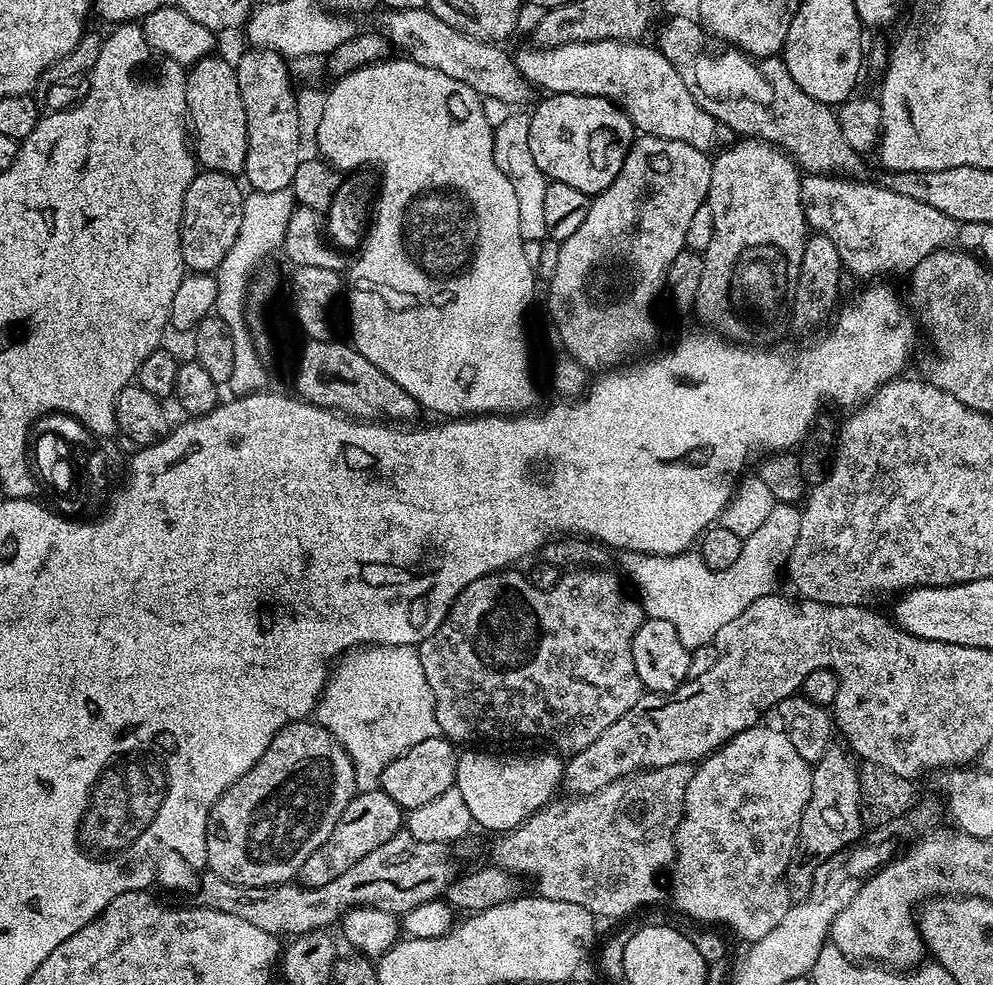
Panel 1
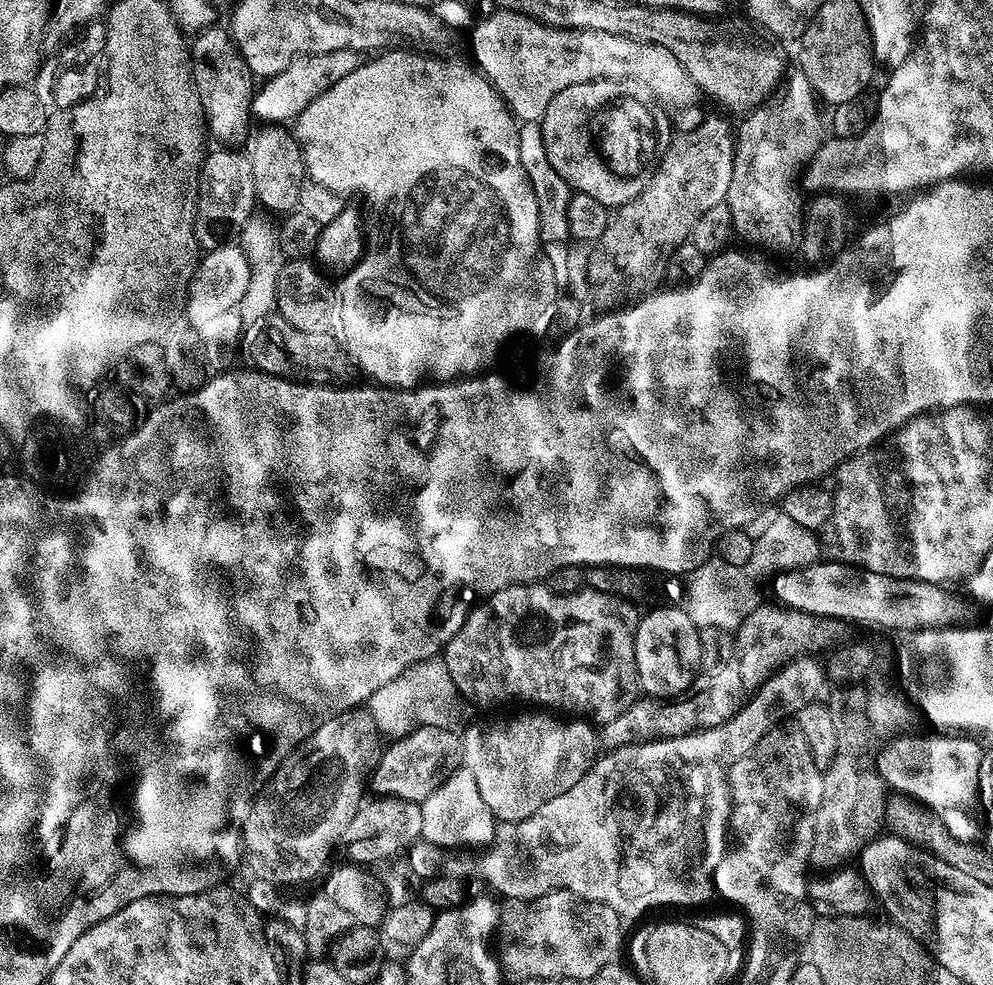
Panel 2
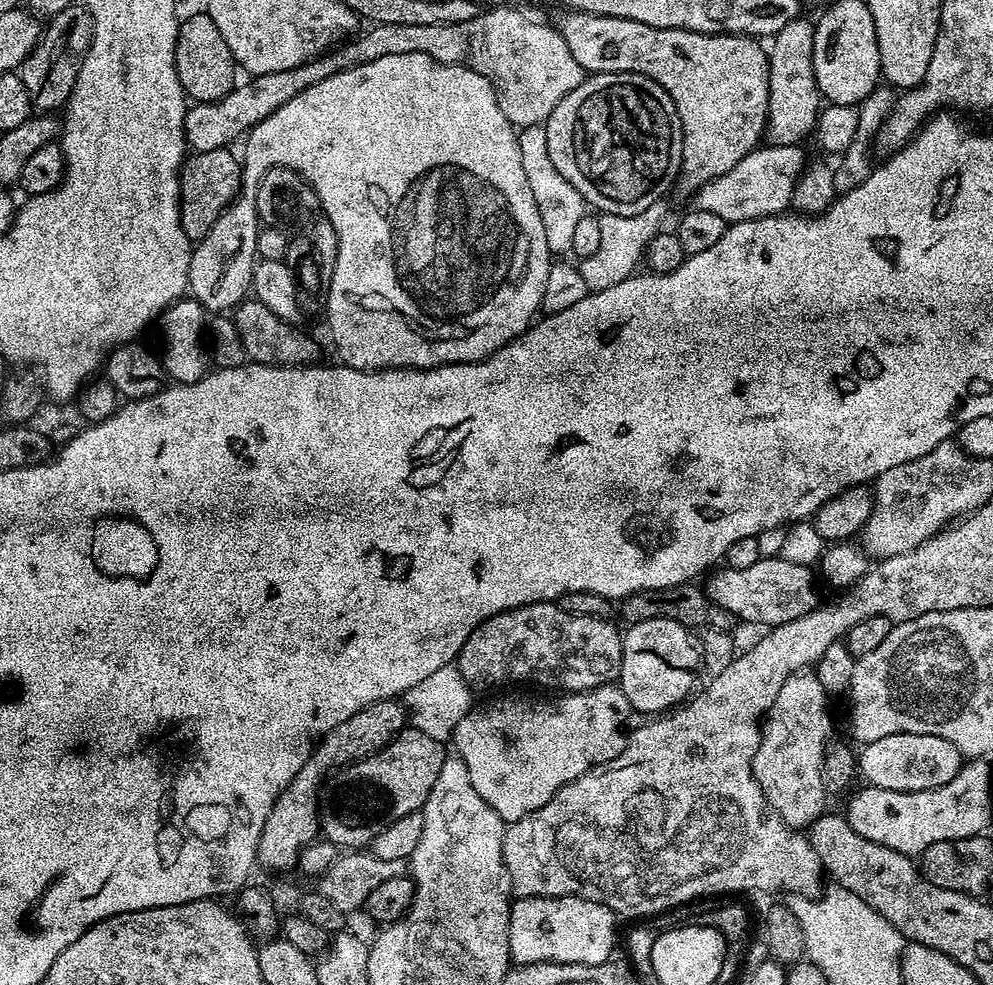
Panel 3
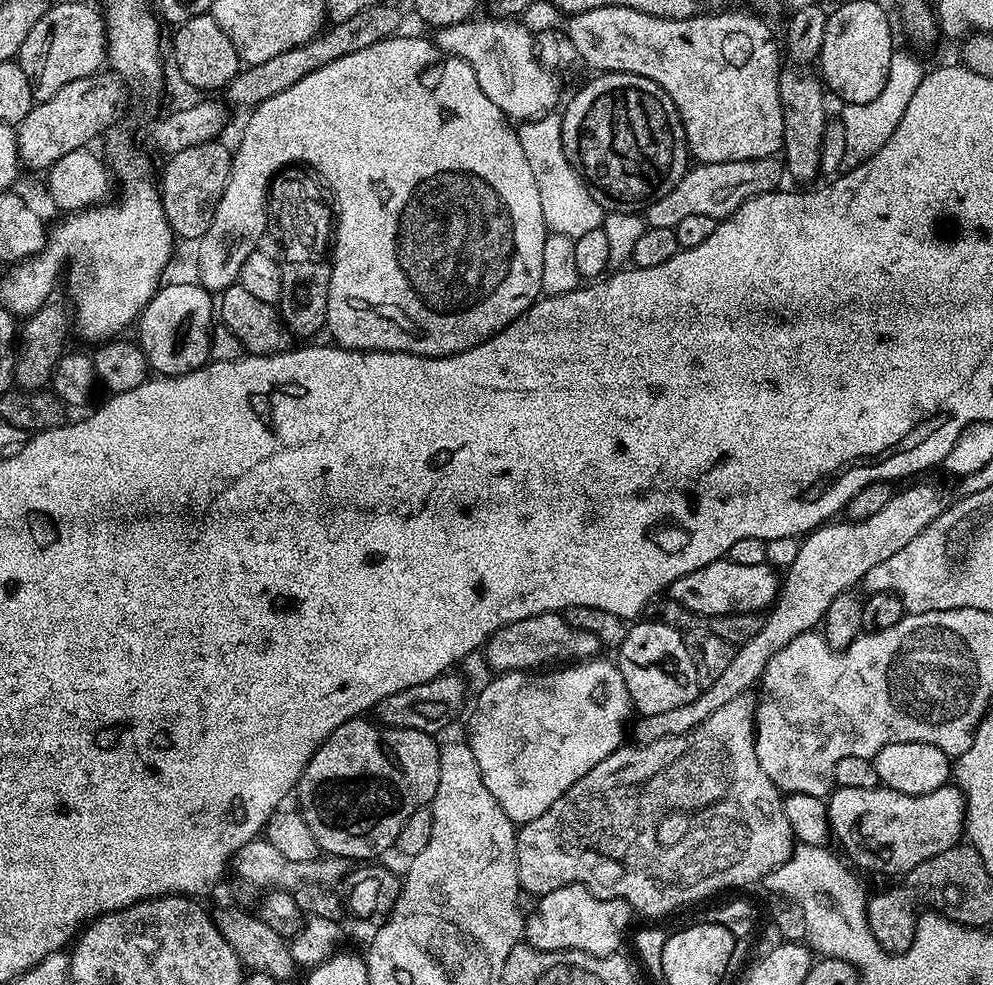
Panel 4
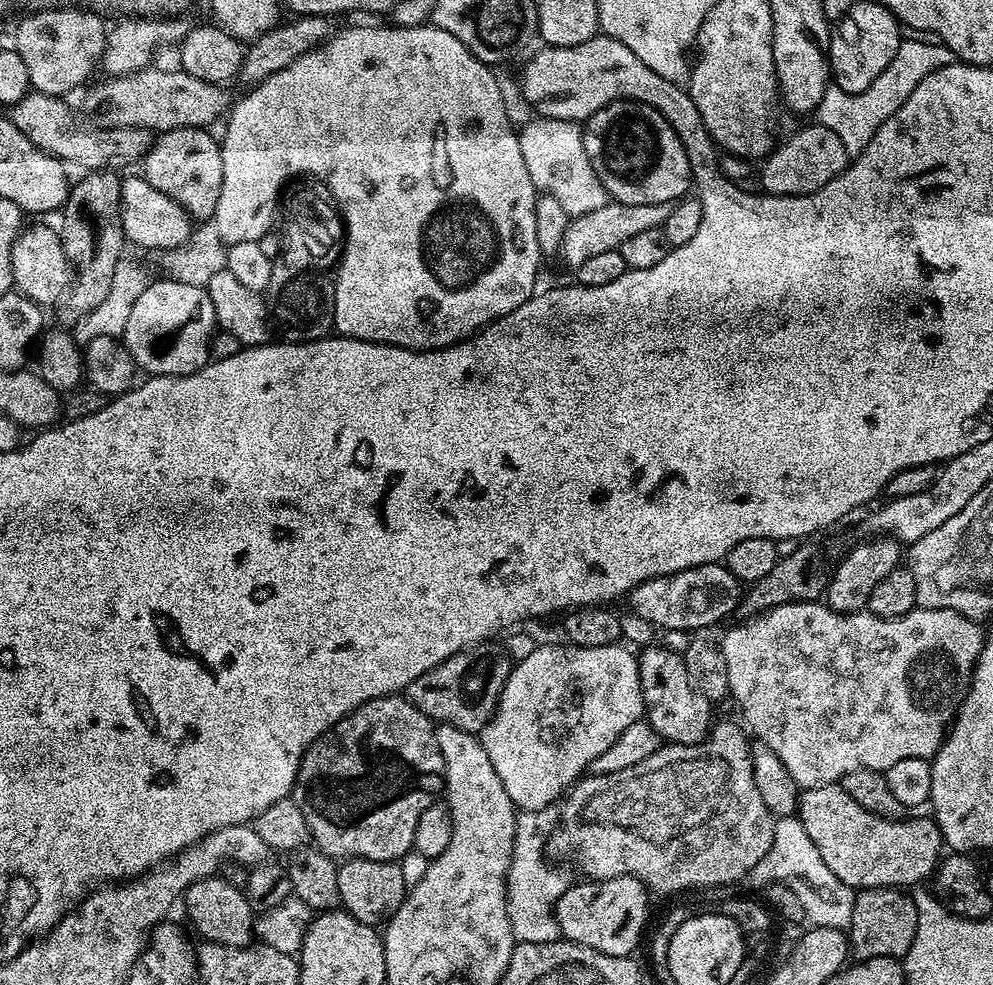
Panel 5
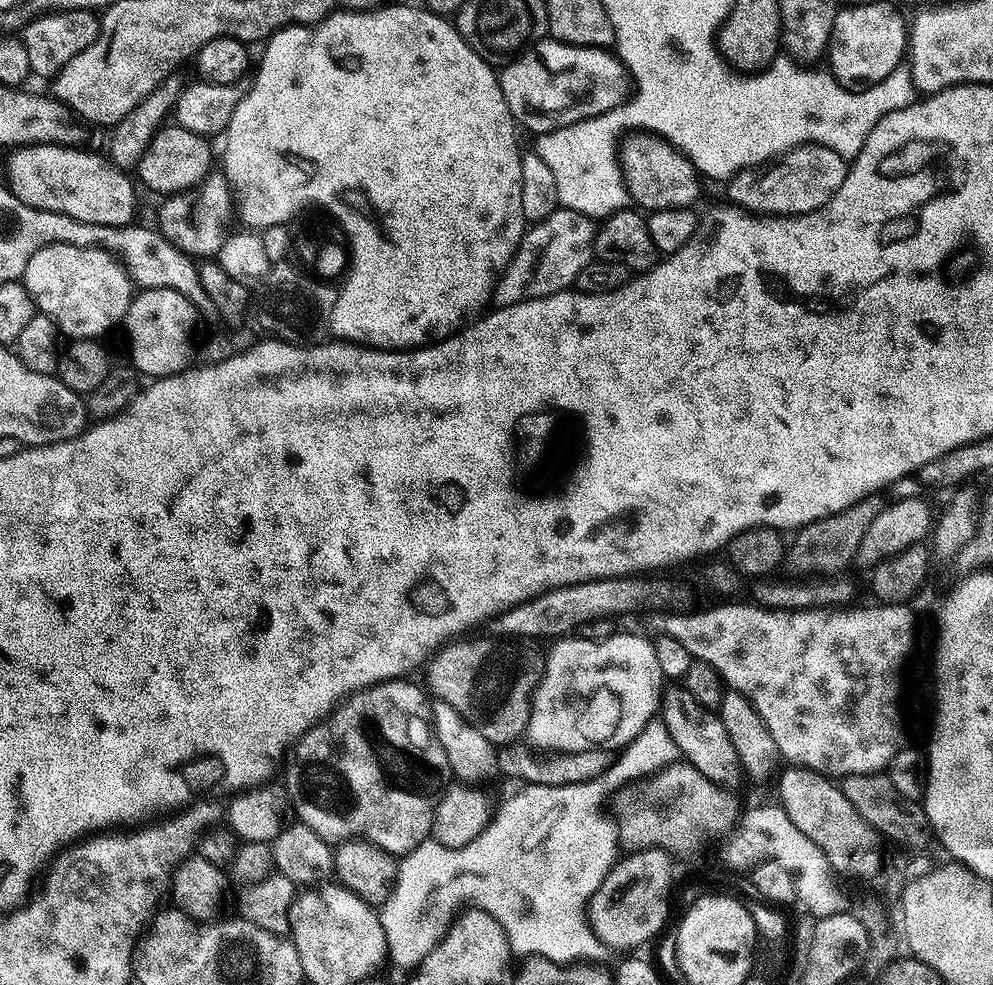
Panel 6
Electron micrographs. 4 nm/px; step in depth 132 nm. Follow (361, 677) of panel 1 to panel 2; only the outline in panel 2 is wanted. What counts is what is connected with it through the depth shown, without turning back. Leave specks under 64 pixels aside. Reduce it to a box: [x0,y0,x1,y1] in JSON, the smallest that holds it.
[371,659,458,738]

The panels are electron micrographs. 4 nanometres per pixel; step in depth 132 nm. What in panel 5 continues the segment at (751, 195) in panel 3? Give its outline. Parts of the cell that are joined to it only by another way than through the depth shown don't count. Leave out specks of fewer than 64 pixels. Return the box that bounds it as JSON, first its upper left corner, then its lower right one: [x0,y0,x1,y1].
[559,200,672,270]

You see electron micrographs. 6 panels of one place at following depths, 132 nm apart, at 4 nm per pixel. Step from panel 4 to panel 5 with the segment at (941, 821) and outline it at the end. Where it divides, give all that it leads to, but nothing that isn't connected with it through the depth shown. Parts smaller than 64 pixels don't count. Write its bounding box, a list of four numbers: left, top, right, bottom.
[798,783,945,890]

